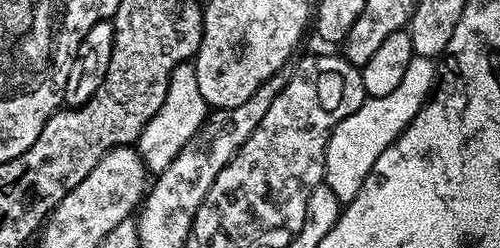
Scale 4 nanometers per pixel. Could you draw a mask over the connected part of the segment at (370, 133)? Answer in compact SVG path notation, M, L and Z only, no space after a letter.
M413 57L395 92L378 98L366 97L362 106L351 112L351 116L347 116L333 129L325 153L324 183L327 188L331 188L341 204L355 200L355 196L363 188L363 180L367 180L371 168L375 168L375 160L379 160L379 156L387 152L390 144L421 113L439 74L438 67L436 70L433 66L436 66L434 59Z

